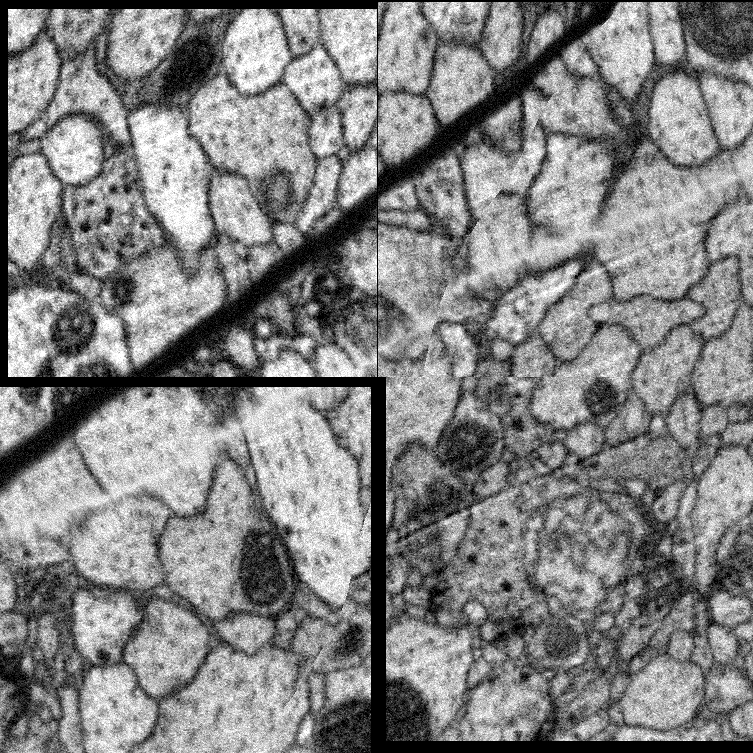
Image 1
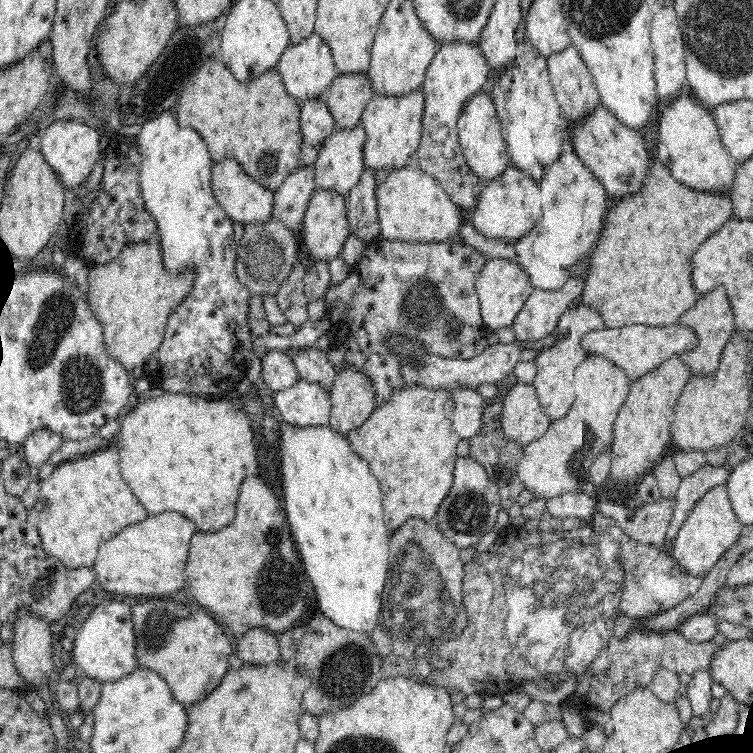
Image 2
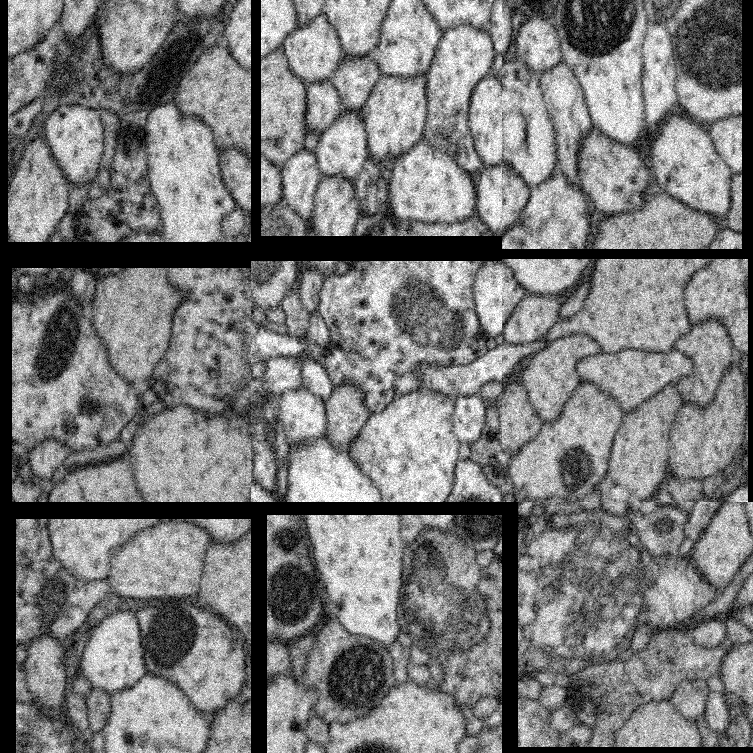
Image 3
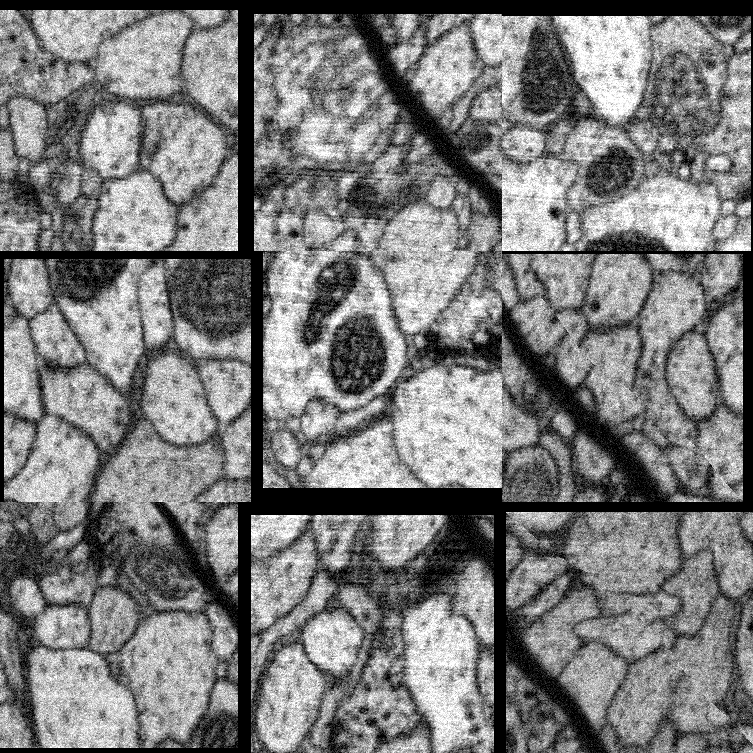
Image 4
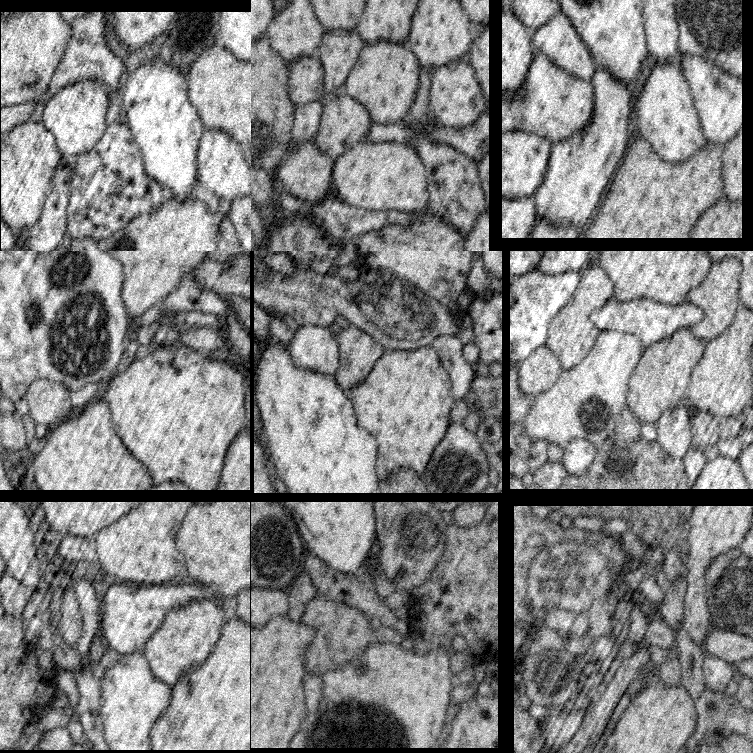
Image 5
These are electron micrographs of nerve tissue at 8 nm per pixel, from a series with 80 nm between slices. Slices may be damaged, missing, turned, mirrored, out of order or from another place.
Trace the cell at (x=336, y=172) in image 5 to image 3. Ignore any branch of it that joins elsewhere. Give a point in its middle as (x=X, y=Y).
(x=428, y=184)

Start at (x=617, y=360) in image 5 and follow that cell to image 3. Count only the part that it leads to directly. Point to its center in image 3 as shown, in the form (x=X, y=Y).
(x=572, y=454)

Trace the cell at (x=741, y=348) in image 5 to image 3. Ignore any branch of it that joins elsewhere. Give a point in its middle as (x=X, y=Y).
(x=704, y=440)

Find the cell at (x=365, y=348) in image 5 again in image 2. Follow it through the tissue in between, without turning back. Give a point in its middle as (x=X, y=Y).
(x=353, y=400)

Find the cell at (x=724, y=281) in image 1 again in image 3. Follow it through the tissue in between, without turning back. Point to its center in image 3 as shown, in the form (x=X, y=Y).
(x=709, y=346)

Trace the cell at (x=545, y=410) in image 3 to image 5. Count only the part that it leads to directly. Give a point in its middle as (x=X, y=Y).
(x=572, y=335)

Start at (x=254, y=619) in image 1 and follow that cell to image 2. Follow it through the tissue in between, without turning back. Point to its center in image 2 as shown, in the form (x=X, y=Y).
(x=259, y=645)

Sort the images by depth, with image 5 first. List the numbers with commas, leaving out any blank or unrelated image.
5, 1, 4, 2, 3

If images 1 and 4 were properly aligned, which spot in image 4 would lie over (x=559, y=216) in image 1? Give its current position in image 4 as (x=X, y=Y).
(x=51, y=493)

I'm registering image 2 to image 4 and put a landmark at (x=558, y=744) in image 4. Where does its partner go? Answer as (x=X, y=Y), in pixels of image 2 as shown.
(x=528, y=502)

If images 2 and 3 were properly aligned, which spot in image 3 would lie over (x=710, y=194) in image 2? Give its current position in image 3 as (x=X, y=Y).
(x=701, y=203)

